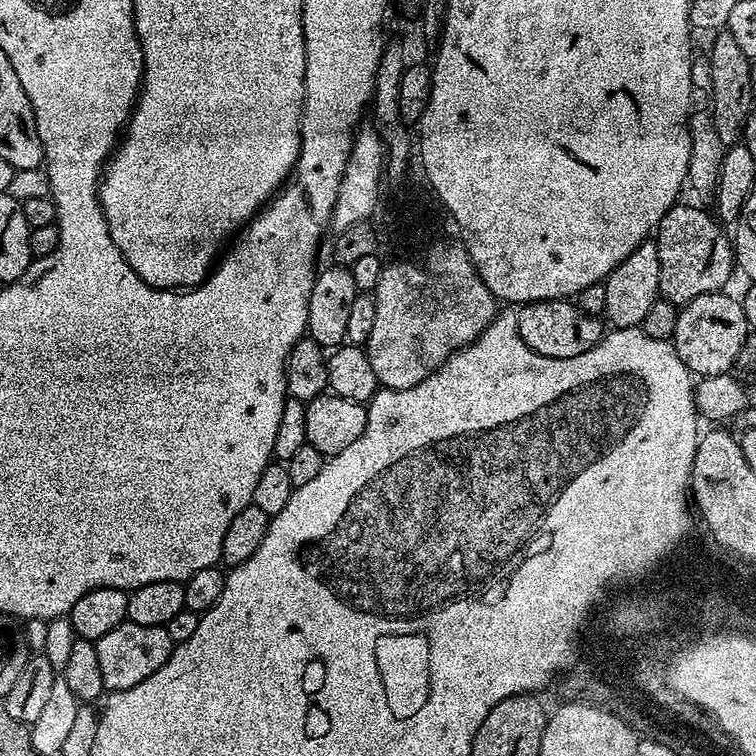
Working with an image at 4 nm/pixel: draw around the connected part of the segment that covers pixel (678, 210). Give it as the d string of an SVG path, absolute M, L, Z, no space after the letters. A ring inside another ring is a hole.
M678 202L664 215L654 236L658 246L660 296L677 306L689 304L698 294L721 291L732 276L732 268L734 272L734 244L724 237L717 217L711 211L703 212L684 203Z

